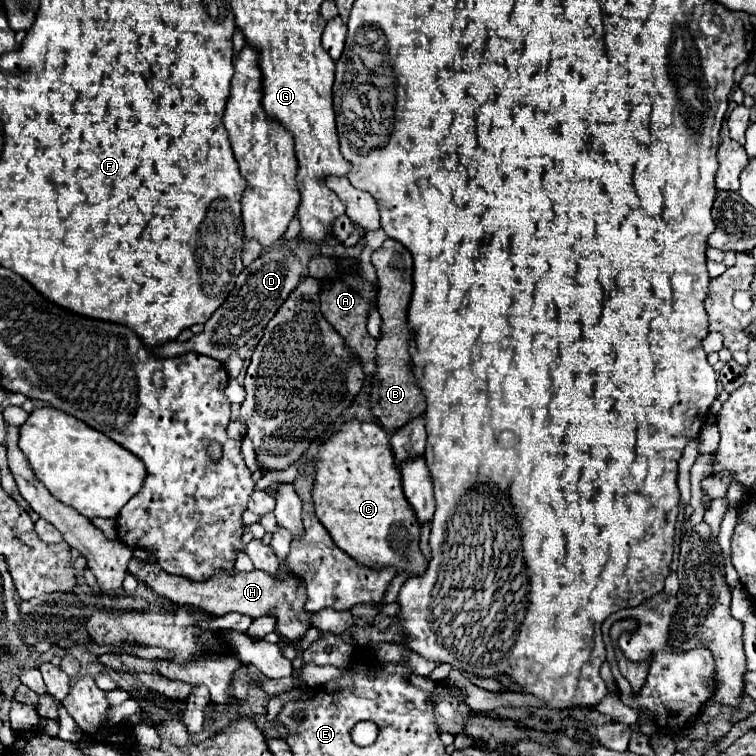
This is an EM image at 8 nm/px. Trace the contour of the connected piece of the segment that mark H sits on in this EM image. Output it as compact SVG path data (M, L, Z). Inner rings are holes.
M139 558L129 560L129 572L147 582L151 590L155 590L161 596L167 596L175 604L189 604L195 608L201 608L209 614L223 616L227 612L239 612L247 614L251 618L259 618L265 614L271 614L277 618L277 630L287 640L299 640L309 628L311 628L311 612L305 612L305 584L297 580L295 576L289 576L285 580L277 580L275 576L251 570L251 572L235 572L233 576L213 576L213 580L205 580L197 584L195 580L185 580L183 576L173 576L161 570L157 564L147 564Z

